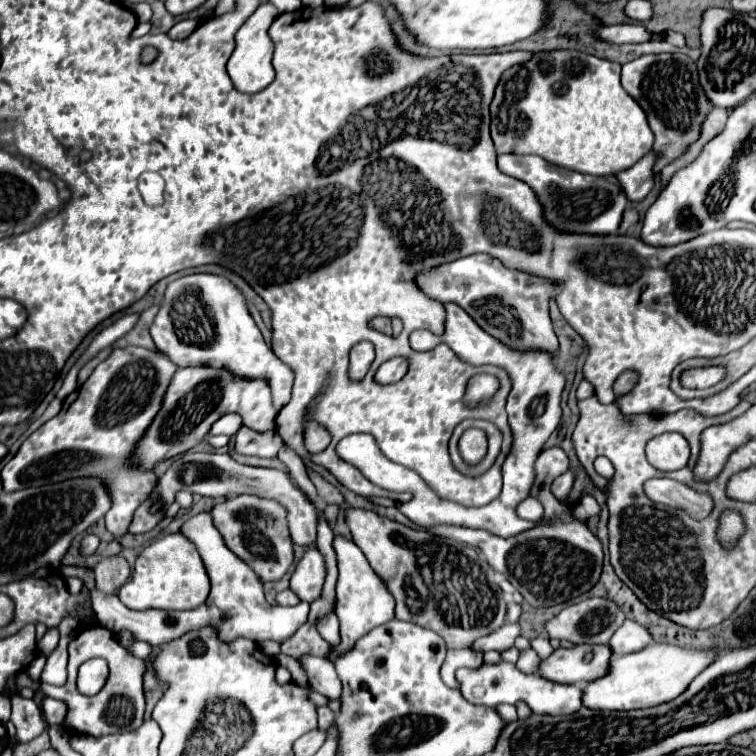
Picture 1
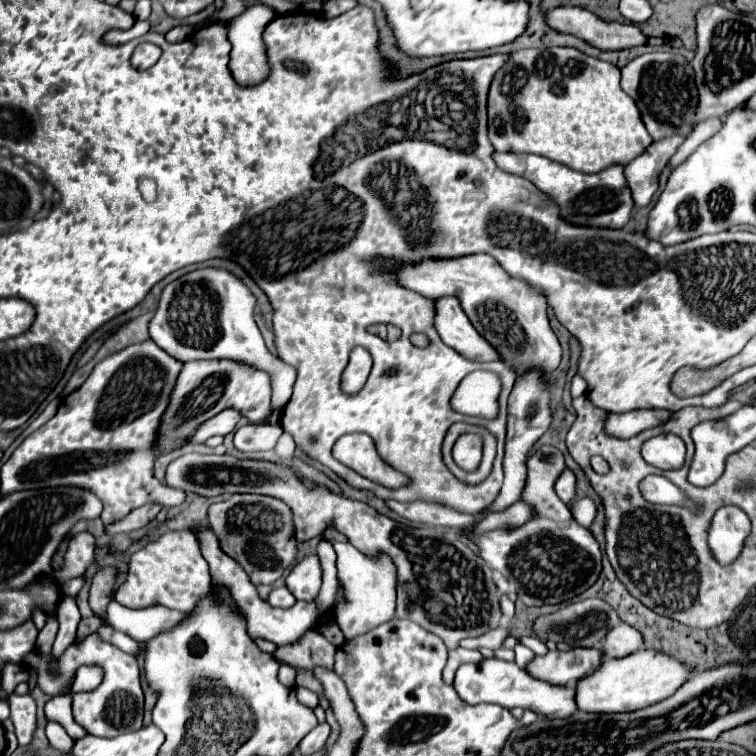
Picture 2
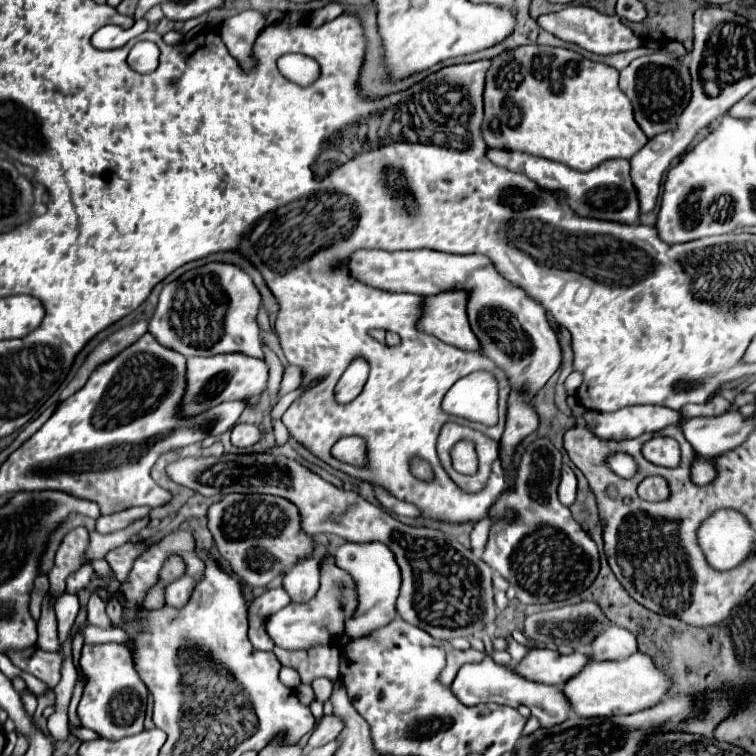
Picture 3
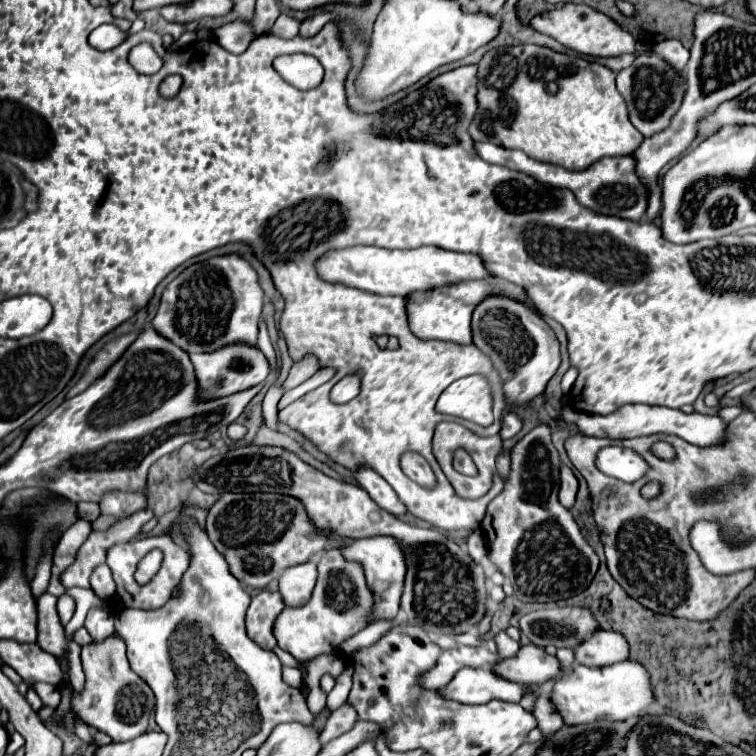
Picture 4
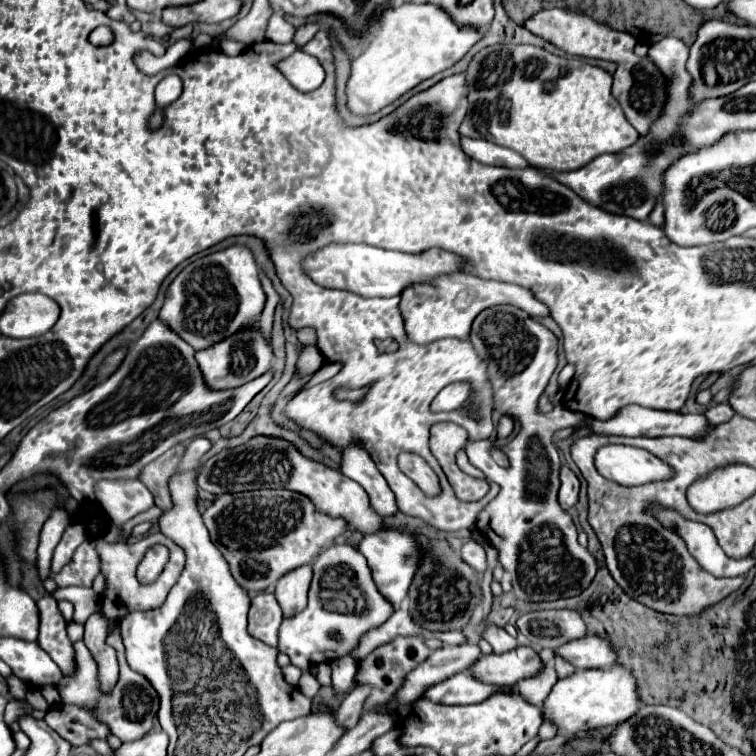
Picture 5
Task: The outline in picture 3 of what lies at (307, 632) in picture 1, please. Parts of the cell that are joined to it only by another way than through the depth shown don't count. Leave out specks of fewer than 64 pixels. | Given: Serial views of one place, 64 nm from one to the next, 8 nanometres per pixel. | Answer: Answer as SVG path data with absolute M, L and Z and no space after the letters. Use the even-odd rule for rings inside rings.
M320 646L312 652L288 652L284 648L274 648L276 658L282 666L296 668L300 672L301 682L311 685L314 678L327 677L337 679L340 672L340 650L338 646Z

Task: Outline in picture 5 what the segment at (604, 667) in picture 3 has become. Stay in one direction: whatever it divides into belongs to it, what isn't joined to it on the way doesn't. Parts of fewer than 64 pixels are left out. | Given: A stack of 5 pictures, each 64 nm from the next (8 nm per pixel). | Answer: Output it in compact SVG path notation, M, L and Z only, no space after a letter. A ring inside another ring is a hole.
M614 666L610 670L576 670L572 676L558 680L542 704L542 718L564 734L578 734L624 722L638 708L640 702L636 696L636 680L632 672Z

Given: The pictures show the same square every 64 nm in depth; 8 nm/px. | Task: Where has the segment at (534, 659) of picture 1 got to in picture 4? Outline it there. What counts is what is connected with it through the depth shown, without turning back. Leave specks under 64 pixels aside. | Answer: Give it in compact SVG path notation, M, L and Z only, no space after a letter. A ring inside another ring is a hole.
M498 632L498 634L494 636L494 642L496 642L498 654L500 654L502 658L506 658L506 656L516 656L516 652L518 652L518 648L520 648L520 644L518 644L516 640L512 640L506 632Z

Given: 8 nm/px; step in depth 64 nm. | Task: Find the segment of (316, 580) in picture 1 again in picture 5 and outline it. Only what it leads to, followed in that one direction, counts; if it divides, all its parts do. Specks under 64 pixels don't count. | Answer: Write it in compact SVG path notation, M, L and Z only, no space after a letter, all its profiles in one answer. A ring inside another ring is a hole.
M300 566L286 576L282 576L276 584L276 600L282 608L284 618L300 614L300 610L306 604L308 586L312 580L312 566Z

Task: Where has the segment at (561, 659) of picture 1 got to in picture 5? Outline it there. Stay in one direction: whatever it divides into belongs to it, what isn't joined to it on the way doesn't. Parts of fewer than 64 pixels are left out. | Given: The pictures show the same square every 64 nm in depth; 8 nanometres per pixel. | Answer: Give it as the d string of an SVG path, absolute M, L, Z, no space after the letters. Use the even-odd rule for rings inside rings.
M514 648L504 654L486 654L478 658L468 672L484 684L508 684L514 686L518 680L536 674L542 668L538 654L532 648Z

